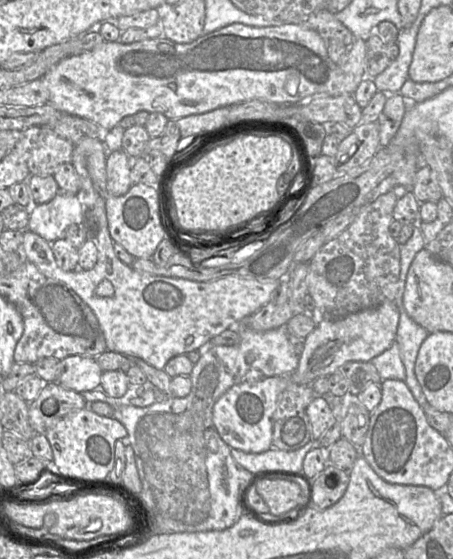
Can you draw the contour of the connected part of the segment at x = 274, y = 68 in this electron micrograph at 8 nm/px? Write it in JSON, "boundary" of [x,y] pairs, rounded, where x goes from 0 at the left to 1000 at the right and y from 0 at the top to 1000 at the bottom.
{"boundary":[[[517,41],[415,79],[386,77],[364,66],[289,79],[230,73],[199,91],[137,106],[93,141],[106,157],[106,184],[141,204],[216,222],[232,236],[258,225],[274,209],[311,199],[355,202],[377,215],[552,179],[651,186],[695,172],[779,170],[806,138],[806,70],[784,70],[768,84],[764,111],[746,118],[726,104],[717,73],[704,59],[662,41],[576,50]]]}

